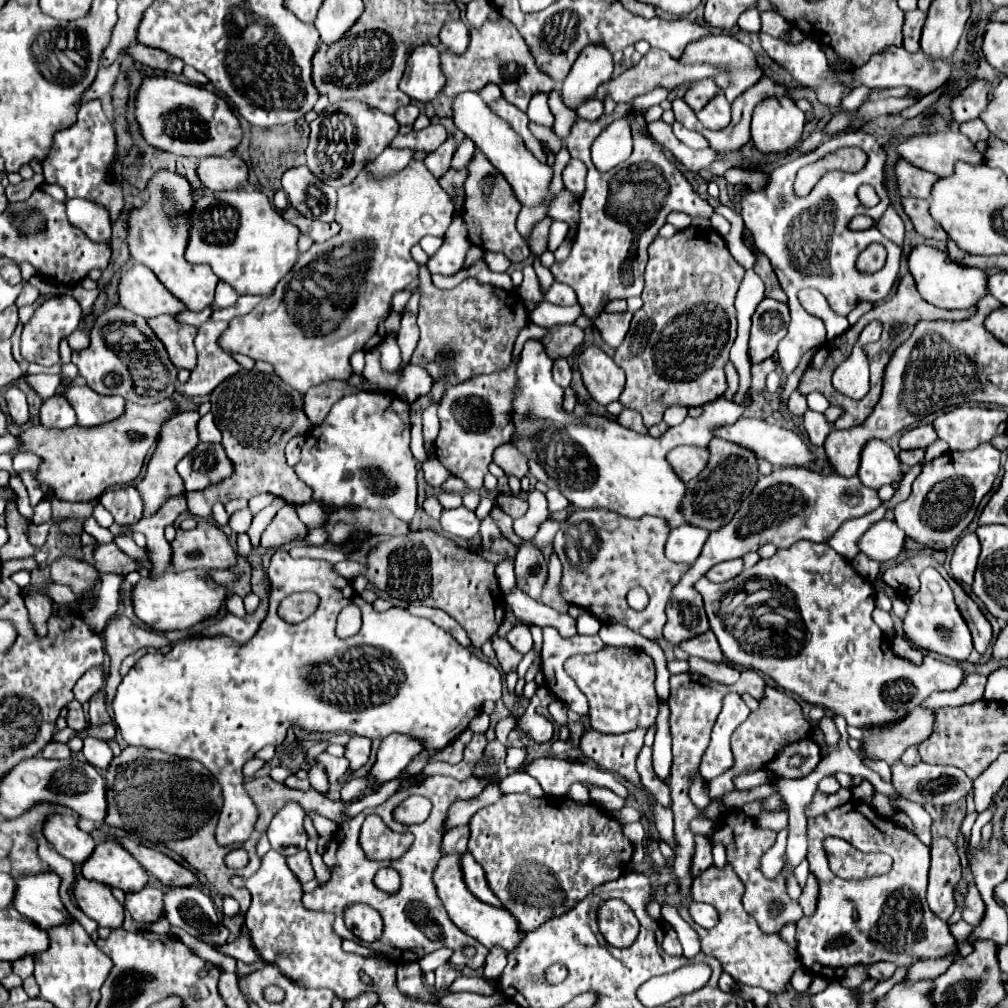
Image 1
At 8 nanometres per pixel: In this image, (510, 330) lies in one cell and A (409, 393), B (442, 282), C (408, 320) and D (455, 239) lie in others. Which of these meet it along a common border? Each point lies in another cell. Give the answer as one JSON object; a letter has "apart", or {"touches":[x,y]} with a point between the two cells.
{"A":{"touches":[428,375]},"B":{"touches":[442,288]},"C":{"touches":[418,338]},"D":{"touches":[427,268]}}

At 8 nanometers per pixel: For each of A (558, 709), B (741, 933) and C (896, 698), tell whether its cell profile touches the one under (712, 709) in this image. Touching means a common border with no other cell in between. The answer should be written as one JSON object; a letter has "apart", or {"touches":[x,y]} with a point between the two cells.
{"A":"apart","B":{"touches":[690,887]},"C":{"touches":[754,669]}}

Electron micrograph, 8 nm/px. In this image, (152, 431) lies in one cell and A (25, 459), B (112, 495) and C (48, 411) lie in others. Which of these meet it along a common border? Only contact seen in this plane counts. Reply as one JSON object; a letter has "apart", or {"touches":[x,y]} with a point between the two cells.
{"A":{"touches":[33,454]},"B":{"touches":[113,487]},"C":{"touches":[57,427]}}

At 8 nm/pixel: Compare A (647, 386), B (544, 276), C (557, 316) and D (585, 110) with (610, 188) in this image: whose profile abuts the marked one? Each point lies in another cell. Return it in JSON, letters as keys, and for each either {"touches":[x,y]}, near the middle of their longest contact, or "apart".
{"A":{"touches":[646,264]},"B":{"touches":[551,273]},"C":{"touches":[581,307]},"D":{"touches":[590,120]}}

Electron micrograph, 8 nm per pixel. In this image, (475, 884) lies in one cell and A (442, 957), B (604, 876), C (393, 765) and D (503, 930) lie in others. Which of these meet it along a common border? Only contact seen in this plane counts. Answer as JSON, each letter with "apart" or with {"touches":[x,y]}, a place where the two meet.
{"A":"apart","B":{"touches":[487,879]},"C":"apart","D":{"touches":[469,888]}}

